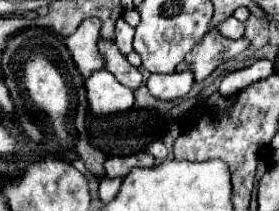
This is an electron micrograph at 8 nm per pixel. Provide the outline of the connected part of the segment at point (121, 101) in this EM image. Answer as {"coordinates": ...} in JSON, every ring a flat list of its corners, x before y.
{"coordinates":[[96,71,86,79,86,97,96,115,112,115,128,111,134,105,134,95,128,87,120,85,108,71]]}

